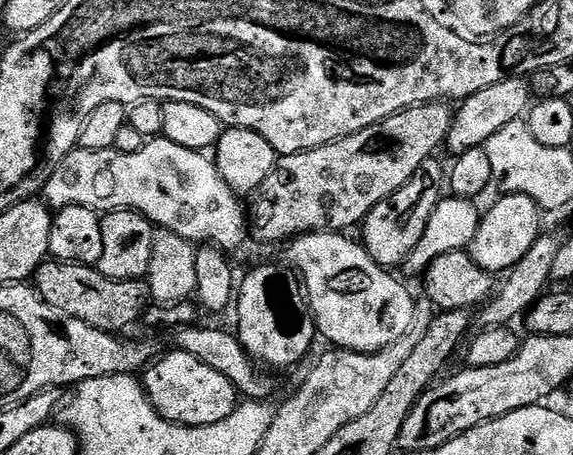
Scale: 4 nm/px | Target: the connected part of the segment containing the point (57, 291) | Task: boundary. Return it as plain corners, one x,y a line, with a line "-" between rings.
47,259
34,272
32,278
33,288
37,289
38,296
43,301
47,301
53,309
66,314
72,319
80,319
80,323
88,323
88,327
99,329
105,333
121,334
121,329
126,329
129,325
134,325
137,321
143,320
147,312
148,304
151,300
150,286
145,280
117,281
108,275
104,275
99,269
92,265
70,265
67,261
55,261

